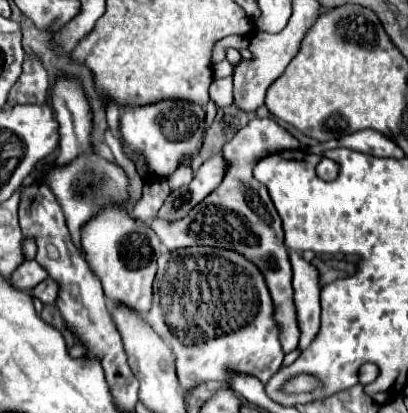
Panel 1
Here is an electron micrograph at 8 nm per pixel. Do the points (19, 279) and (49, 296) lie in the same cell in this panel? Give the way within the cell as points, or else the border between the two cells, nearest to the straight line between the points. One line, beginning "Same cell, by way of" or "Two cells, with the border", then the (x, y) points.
Two cells, with the border (29, 292), (32, 291), (32, 288), (35, 288), (38, 284), (40, 284), (42, 280), (45, 280), (49, 277)

